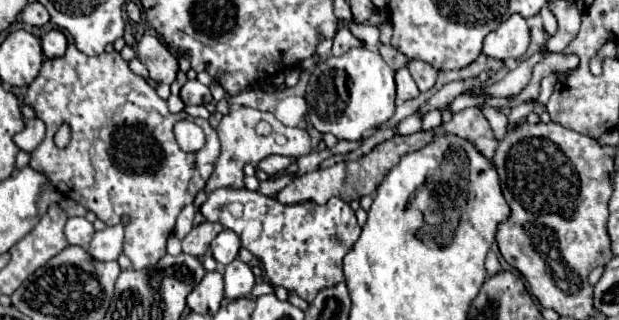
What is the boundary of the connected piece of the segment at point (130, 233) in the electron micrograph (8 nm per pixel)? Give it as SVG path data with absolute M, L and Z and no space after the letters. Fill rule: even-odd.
M74 44L68 46L62 58L44 60L40 74L28 86L24 102L32 106L36 116L46 124L46 138L30 154L30 168L44 174L66 198L76 200L86 210L92 210L102 222L106 222L106 226L114 226L128 216L130 222L124 226L124 254L132 260L136 270L154 266L166 254L166 240L174 232L180 210L190 204L200 190L204 190L220 156L220 140L210 122L204 118L192 118L186 112L172 114L166 100L162 100L142 76L136 76L128 68L128 62L120 52L86 56ZM178 120L196 122L204 130L206 146L202 150L180 150L174 138L174 124ZM62 124L70 126L70 144L66 148L58 148L54 144L54 134Z

